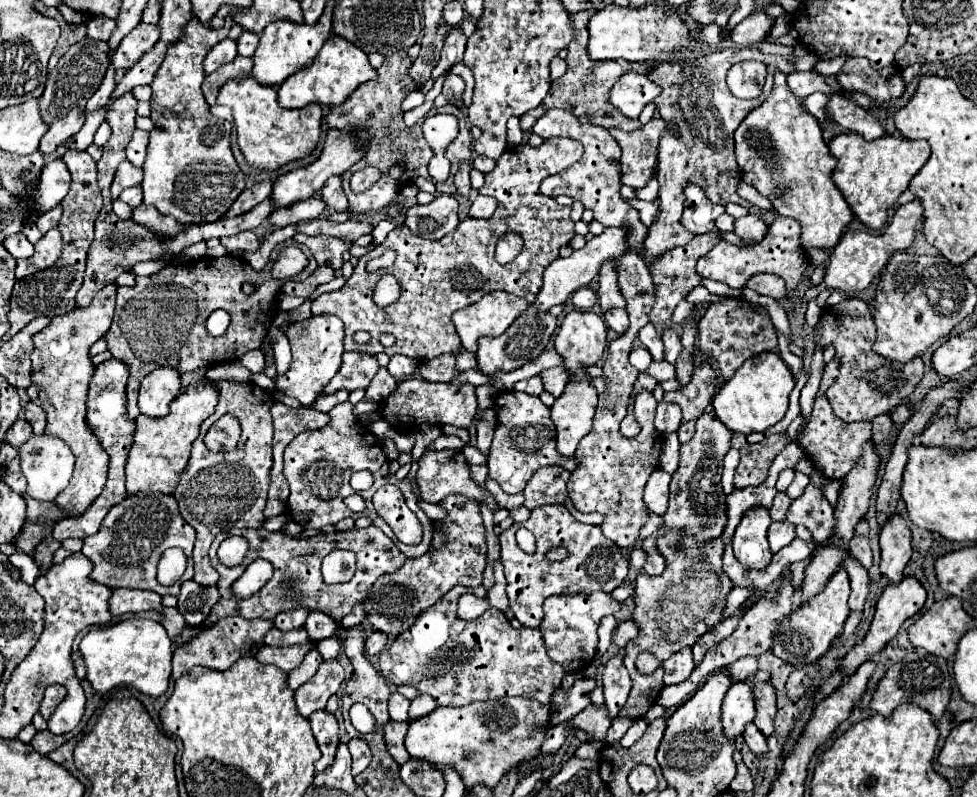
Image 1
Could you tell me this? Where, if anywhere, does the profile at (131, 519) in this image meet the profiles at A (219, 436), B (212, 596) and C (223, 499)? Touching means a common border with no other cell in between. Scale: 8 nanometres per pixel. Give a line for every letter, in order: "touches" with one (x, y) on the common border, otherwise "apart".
A: apart
B: touches (182, 583)
C: touches (192, 528)

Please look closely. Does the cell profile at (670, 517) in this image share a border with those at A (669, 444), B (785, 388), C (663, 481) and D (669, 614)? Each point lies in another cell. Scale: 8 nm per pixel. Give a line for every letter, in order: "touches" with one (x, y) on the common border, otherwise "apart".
A: touches (678, 459)
B: touches (721, 422)
C: touches (668, 495)
D: touches (699, 540)

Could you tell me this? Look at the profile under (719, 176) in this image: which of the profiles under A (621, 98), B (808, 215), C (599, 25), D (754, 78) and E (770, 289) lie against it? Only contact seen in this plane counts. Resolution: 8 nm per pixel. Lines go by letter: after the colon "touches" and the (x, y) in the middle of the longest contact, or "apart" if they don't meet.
A: touches (656, 84)
B: touches (746, 115)
C: touches (672, 61)
D: touches (735, 64)
E: apart

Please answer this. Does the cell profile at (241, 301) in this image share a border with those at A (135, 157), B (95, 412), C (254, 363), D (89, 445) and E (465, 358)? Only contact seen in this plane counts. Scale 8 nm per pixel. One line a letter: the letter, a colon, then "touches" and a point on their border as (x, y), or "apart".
A: apart
B: touches (125, 386)
C: touches (248, 350)
D: touches (113, 313)
E: apart

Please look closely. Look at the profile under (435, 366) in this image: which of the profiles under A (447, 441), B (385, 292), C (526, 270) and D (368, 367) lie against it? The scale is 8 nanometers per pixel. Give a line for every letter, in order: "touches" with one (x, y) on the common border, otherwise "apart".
A: apart
B: apart
C: touches (437, 356)
D: apart

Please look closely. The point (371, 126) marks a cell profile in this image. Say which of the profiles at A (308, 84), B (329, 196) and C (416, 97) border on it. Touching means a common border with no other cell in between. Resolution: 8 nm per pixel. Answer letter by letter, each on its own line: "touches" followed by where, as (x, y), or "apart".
A: touches (356, 88)
B: touches (344, 192)
C: touches (404, 99)

